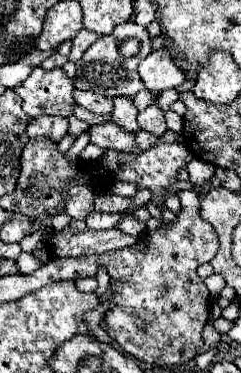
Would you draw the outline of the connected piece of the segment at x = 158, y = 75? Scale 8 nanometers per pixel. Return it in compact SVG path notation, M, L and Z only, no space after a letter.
M159 49L149 53L139 63L139 75L153 95L163 93L165 89L175 89L185 81L185 73L171 61L167 49Z

